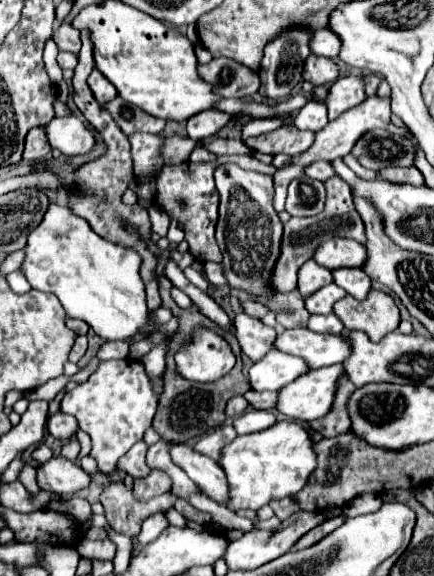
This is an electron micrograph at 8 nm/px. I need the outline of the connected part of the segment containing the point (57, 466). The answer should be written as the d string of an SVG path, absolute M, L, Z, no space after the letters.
M53 456L37 468L37 484L41 490L71 496L89 484L89 476L77 462Z

